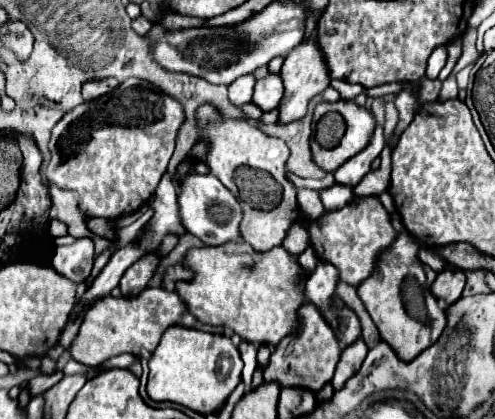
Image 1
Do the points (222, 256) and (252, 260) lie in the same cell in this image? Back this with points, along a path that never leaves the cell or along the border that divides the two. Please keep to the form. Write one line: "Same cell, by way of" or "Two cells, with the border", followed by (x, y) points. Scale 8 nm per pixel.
Same cell, by way of (236, 259)

